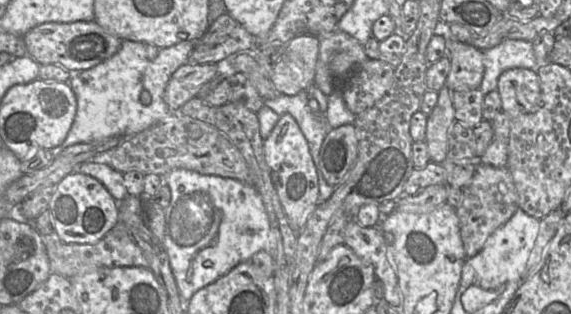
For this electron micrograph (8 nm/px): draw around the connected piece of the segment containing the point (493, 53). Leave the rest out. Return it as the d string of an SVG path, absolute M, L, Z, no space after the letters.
M508 39L483 51L484 75L480 87L483 95L497 89L500 75L509 69L536 70L538 62L530 41Z

